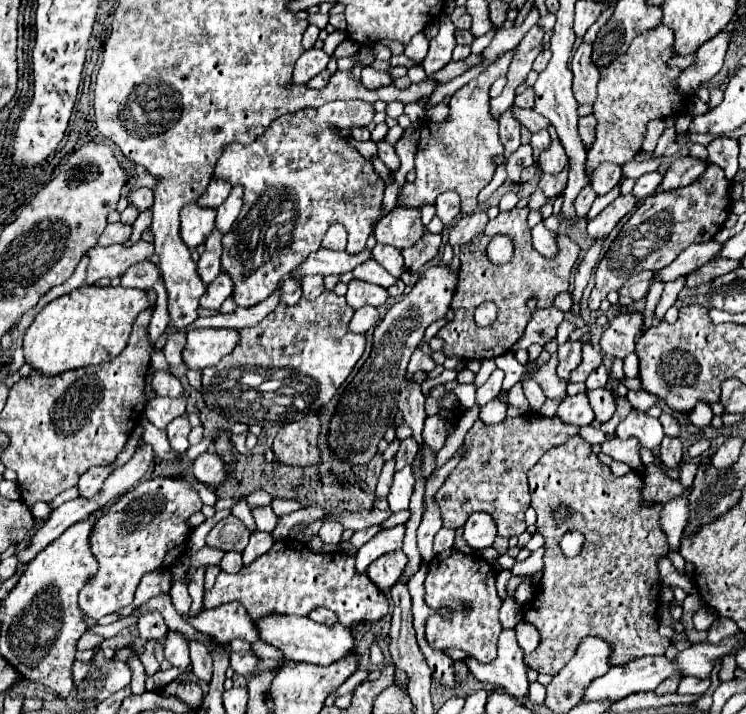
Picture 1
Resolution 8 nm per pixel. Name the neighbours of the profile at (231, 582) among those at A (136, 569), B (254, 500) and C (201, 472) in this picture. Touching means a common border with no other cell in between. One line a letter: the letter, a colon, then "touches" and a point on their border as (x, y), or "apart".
A: apart
B: apart
C: apart

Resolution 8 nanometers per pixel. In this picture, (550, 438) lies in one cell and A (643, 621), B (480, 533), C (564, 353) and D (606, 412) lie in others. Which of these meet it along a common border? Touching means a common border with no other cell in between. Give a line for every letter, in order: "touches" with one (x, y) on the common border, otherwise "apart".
A: touches (537, 462)
B: touches (491, 517)
C: apart
D: apart

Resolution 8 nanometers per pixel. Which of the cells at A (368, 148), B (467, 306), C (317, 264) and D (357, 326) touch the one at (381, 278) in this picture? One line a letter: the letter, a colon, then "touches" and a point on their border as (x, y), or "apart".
A: apart
B: apart
C: touches (361, 263)
D: apart

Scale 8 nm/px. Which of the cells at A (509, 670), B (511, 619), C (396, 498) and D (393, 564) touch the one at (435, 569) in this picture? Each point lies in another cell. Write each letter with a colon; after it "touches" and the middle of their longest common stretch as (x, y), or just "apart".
A: touches (493, 658)
B: touches (498, 616)
C: apart
D: apart

